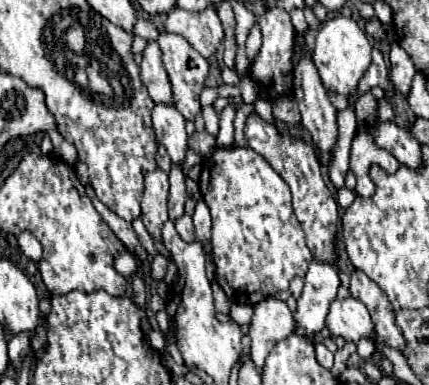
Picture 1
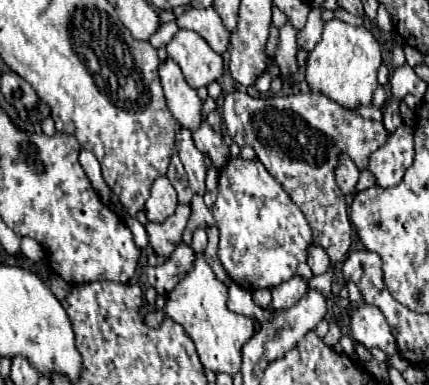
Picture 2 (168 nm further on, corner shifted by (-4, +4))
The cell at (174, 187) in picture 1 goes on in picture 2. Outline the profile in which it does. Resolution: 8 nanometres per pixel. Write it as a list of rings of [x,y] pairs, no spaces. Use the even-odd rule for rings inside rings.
[[[179,204],[175,214],[169,216],[163,224],[153,224],[153,222],[145,224],[145,230],[149,234],[149,244],[157,254],[167,258],[175,250],[175,246],[181,242],[189,214],[191,214],[191,208],[185,204]]]

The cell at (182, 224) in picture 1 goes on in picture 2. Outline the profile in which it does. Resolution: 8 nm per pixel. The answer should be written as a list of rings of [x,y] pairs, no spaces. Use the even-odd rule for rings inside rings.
[[[195,230],[195,234],[193,234],[193,242],[191,242],[191,248],[195,250],[195,252],[205,252],[205,248],[207,248],[207,232],[205,230]]]

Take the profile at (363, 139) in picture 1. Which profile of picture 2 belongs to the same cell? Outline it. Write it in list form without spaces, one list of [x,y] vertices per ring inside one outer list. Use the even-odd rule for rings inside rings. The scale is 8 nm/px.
[[[401,124],[393,136],[389,136],[387,144],[371,156],[369,170],[375,174],[377,184],[387,188],[399,184],[403,180],[405,170],[413,164],[413,130]]]

